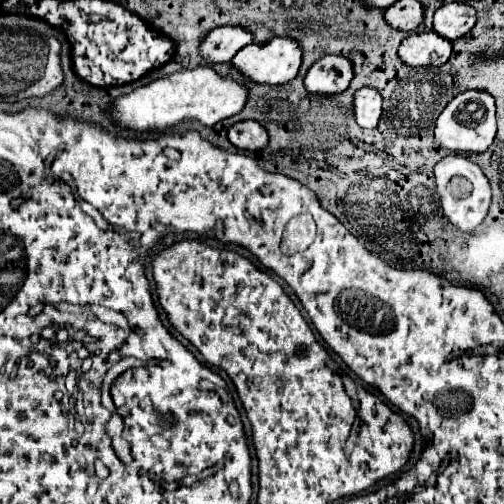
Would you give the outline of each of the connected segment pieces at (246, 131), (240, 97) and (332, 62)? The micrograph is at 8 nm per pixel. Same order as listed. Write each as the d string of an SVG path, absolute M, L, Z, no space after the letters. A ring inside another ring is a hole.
M244 120L244 122L236 122L228 130L228 140L242 150L256 152L268 144L268 132L260 122Z
M198 66L192 70L182 70L164 78L158 78L146 86L136 88L134 92L120 96L112 104L112 116L118 124L130 126L138 132L168 128L182 120L198 120L204 126L214 126L220 120L226 120L238 114L248 100L248 86L232 78L220 76L212 66Z
M324 56L314 62L304 78L310 94L340 94L350 86L354 76L352 62L344 56Z

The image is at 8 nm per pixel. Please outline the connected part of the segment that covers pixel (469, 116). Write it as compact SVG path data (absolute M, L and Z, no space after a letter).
M466 90L452 98L436 120L436 140L454 152L484 152L496 136L494 98L484 90Z

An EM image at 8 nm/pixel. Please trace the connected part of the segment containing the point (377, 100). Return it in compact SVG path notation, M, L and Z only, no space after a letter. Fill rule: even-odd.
M360 88L354 94L354 116L358 126L376 128L382 116L382 96L376 88Z

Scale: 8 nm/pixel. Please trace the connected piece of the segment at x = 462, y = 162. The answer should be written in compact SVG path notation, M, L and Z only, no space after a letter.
M452 154L452 156L442 158L436 164L434 174L436 174L436 186L438 186L438 194L440 194L440 202L442 202L442 210L446 218L464 232L474 230L486 218L488 208L490 208L490 198L492 198L488 178L484 176L482 168L470 162L466 156Z

